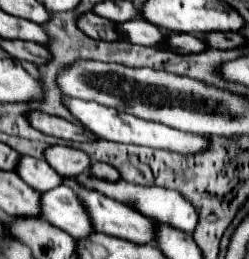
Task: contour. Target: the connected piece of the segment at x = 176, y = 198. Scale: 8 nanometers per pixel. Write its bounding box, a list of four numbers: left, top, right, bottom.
[74,171,198,233]

